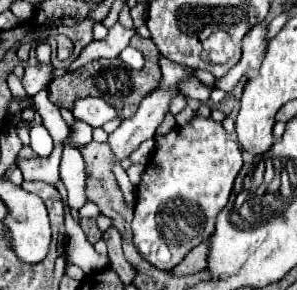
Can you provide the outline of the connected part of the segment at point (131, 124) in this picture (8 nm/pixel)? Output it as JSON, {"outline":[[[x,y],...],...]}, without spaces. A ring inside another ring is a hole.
{"outline":[[[165,57],[159,59],[159,65],[161,65],[161,71],[163,71],[161,85],[141,101],[141,105],[139,105],[139,109],[137,109],[137,113],[135,113],[133,117],[123,119],[121,125],[109,135],[109,145],[113,147],[113,153],[117,155],[119,161],[125,159],[125,157],[129,157],[145,139],[149,139],[149,137],[155,135],[155,129],[161,125],[165,113],[169,111],[169,105],[171,105],[173,97],[183,95],[181,89],[179,89],[179,83],[181,83],[181,81],[187,81],[187,79],[191,79],[191,77],[195,77],[195,69],[191,69],[191,67],[187,67],[187,65],[181,65],[181,63],[173,63],[173,61],[165,59]]]}

